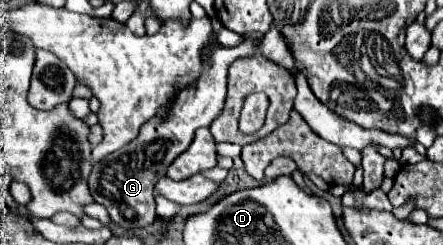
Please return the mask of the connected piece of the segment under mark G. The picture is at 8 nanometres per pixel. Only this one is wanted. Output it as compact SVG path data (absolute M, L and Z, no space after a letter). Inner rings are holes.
M210 17L210 21L212 21L212 37L204 43L204 47L200 51L202 71L200 71L200 77L196 79L196 85L188 85L180 91L172 111L168 113L168 119L154 119L152 117L142 127L142 131L136 139L132 139L120 151L114 151L104 161L94 165L94 171L88 179L92 197L96 203L106 205L112 223L116 223L118 227L138 229L138 227L150 225L156 219L154 185L156 185L158 173L166 175L168 165L190 147L190 143L194 139L194 131L198 127L210 127L210 123L224 109L226 71L228 71L232 59L252 57L250 43L234 47L234 49L220 45L216 39L216 17Z

